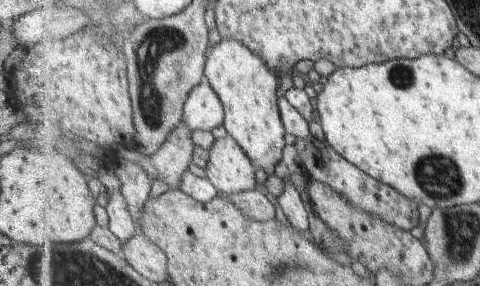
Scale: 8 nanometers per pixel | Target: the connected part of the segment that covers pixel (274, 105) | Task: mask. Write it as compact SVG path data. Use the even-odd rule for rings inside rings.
M222 38L219 44L213 43L205 75L224 104L224 128L240 143L257 168L262 168L267 175L275 174L275 166L281 162L287 144L280 114L280 97L277 97L277 88L281 88L279 82L265 60L253 54L253 50L237 38Z

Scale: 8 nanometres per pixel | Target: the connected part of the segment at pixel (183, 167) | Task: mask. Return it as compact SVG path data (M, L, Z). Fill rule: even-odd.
M179 122L161 150L149 156L150 164L156 172L155 177L149 179L151 183L160 181L167 185L168 190L181 188L183 176L189 172L189 166L193 163L196 148L191 140L191 132L193 130L185 122Z

